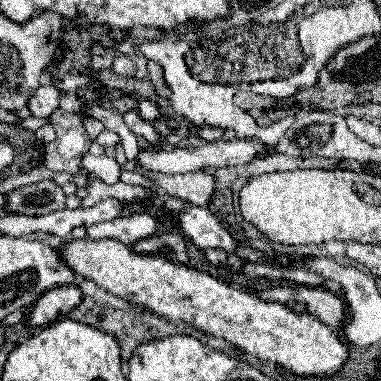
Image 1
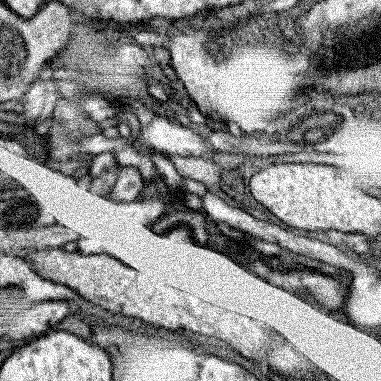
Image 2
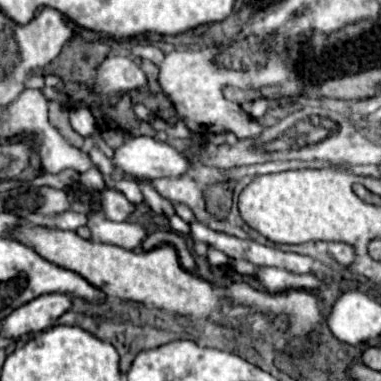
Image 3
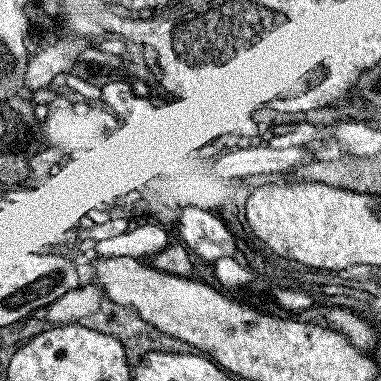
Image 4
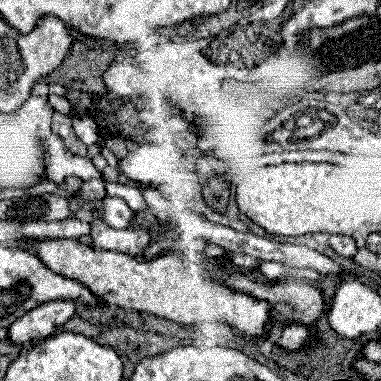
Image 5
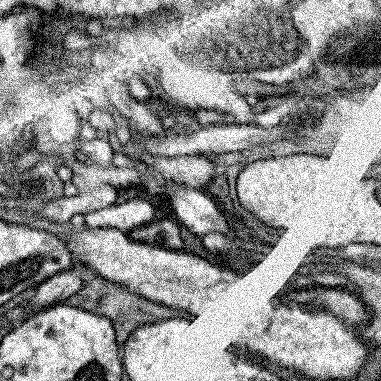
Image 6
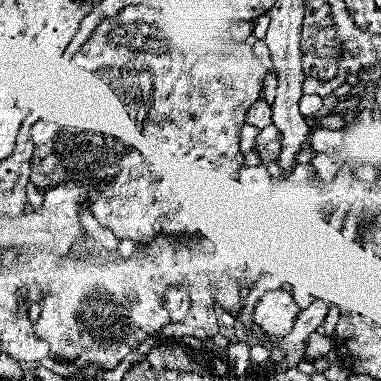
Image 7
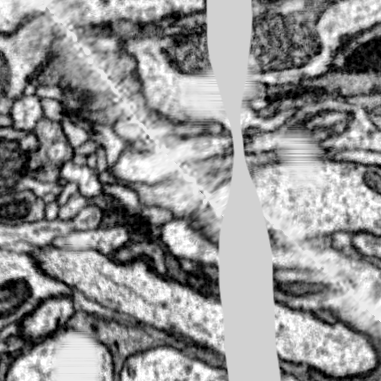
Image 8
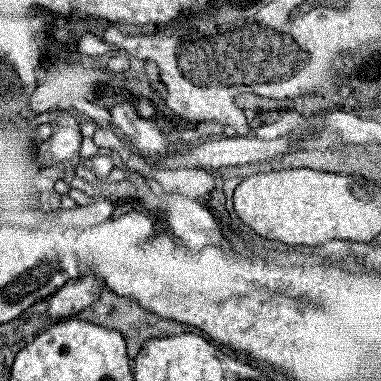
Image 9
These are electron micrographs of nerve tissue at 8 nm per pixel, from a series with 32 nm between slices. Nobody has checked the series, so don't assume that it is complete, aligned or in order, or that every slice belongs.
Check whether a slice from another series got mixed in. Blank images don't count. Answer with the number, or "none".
7

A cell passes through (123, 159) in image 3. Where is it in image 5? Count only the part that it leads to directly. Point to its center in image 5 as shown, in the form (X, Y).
(152, 165)

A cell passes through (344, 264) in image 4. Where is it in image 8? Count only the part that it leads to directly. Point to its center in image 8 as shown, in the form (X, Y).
(302, 198)

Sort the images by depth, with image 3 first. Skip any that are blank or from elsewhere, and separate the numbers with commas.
3, 5, 2, 8, 1, 6, 9, 4

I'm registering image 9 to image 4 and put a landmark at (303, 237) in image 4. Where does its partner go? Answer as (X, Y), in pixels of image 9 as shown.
(285, 217)

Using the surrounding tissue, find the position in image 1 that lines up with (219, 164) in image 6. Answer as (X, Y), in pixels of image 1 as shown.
(224, 178)

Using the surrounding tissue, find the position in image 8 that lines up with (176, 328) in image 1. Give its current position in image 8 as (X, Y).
(159, 338)

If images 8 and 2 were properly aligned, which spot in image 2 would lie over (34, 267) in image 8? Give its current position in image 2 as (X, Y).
(36, 271)

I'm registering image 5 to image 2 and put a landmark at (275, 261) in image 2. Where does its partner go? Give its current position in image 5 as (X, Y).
(258, 273)

